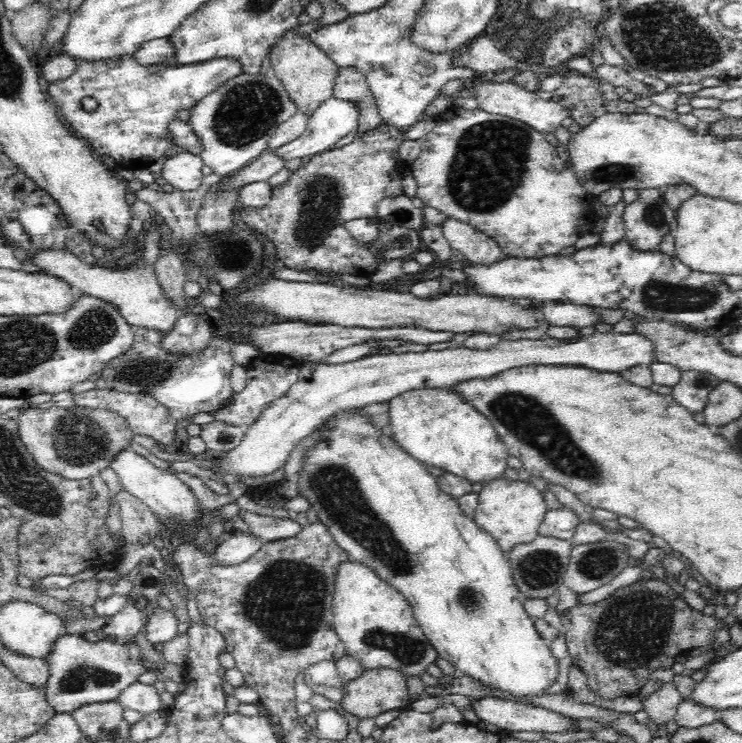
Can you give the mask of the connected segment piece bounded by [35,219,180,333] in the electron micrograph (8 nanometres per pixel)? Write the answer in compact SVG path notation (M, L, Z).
M158 219L155 222L154 231L146 232L143 235L145 240L143 259L138 266L132 266L126 270L114 270L100 266L95 268L86 267L85 263L74 259L74 256L68 255L64 251L39 255L35 264L52 277L68 284L75 295L90 294L103 300L115 302L120 307L120 311L125 314L125 320L129 323L128 327L147 326L147 328L158 328L168 333L174 328L180 314L171 305L171 302L163 297L164 292L154 274L154 260L158 256L159 242L162 236L170 234L171 228L166 219Z

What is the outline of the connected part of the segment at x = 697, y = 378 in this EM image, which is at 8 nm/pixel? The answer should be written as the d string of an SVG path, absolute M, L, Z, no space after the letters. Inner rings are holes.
M691 370L681 371L679 381L671 396L691 413L703 410L708 394L721 382L713 374Z

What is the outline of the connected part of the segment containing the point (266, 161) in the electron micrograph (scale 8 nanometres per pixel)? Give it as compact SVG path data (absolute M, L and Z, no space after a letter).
M268 147L250 164L245 165L244 168L237 170L235 173L228 174L222 182L213 186L209 192L211 196L220 198L224 194L239 191L251 182L267 181L268 178L284 167L284 161L286 161L284 155L280 155L276 149Z

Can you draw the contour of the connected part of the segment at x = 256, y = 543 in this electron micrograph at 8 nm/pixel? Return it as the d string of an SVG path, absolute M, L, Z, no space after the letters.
M236 532L228 540L216 546L216 550L209 556L211 566L221 566L230 568L246 562L262 544L260 539L254 537L249 532Z

